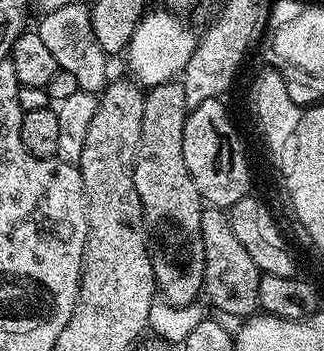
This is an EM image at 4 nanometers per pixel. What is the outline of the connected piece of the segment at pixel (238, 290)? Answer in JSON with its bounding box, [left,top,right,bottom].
[200,208,260,320]

